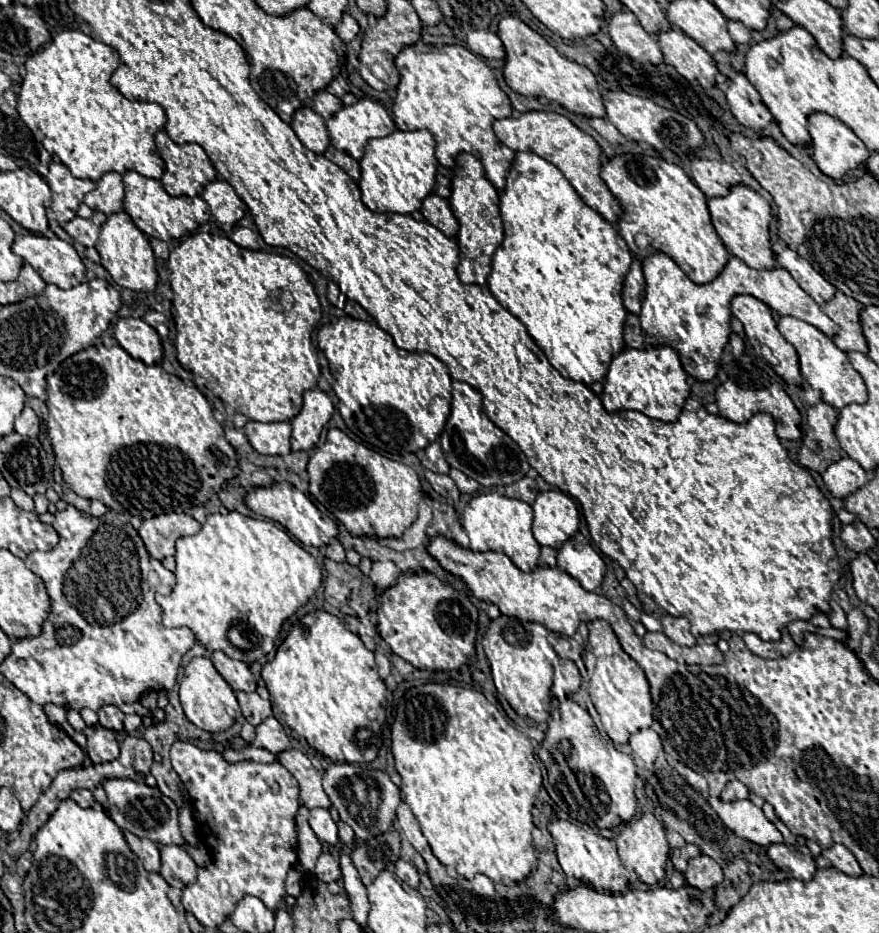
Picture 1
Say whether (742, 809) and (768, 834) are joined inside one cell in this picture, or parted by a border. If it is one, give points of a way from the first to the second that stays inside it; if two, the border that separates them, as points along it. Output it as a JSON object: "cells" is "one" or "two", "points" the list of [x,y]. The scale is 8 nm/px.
{"cells":"one","points":[[756,821]]}

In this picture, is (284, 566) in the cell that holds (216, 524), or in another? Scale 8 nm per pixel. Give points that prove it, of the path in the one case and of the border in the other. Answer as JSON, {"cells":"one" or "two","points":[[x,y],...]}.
{"cells":"one","points":[[265,565]]}

